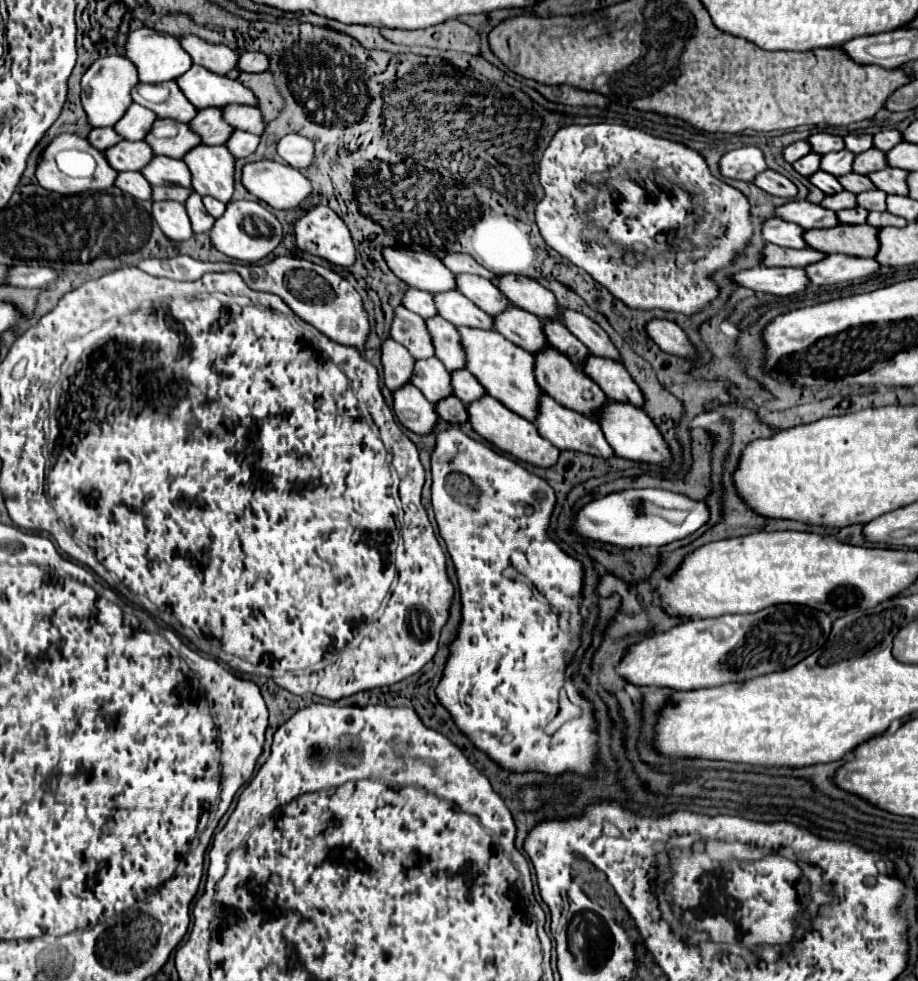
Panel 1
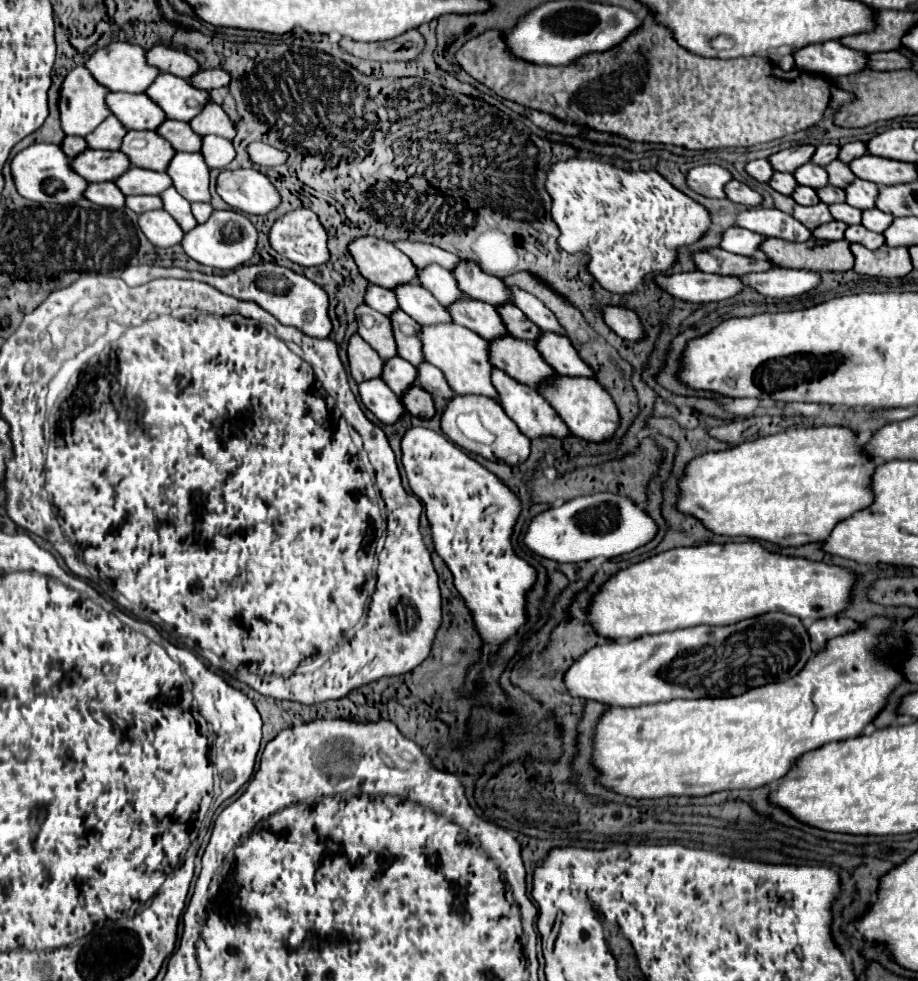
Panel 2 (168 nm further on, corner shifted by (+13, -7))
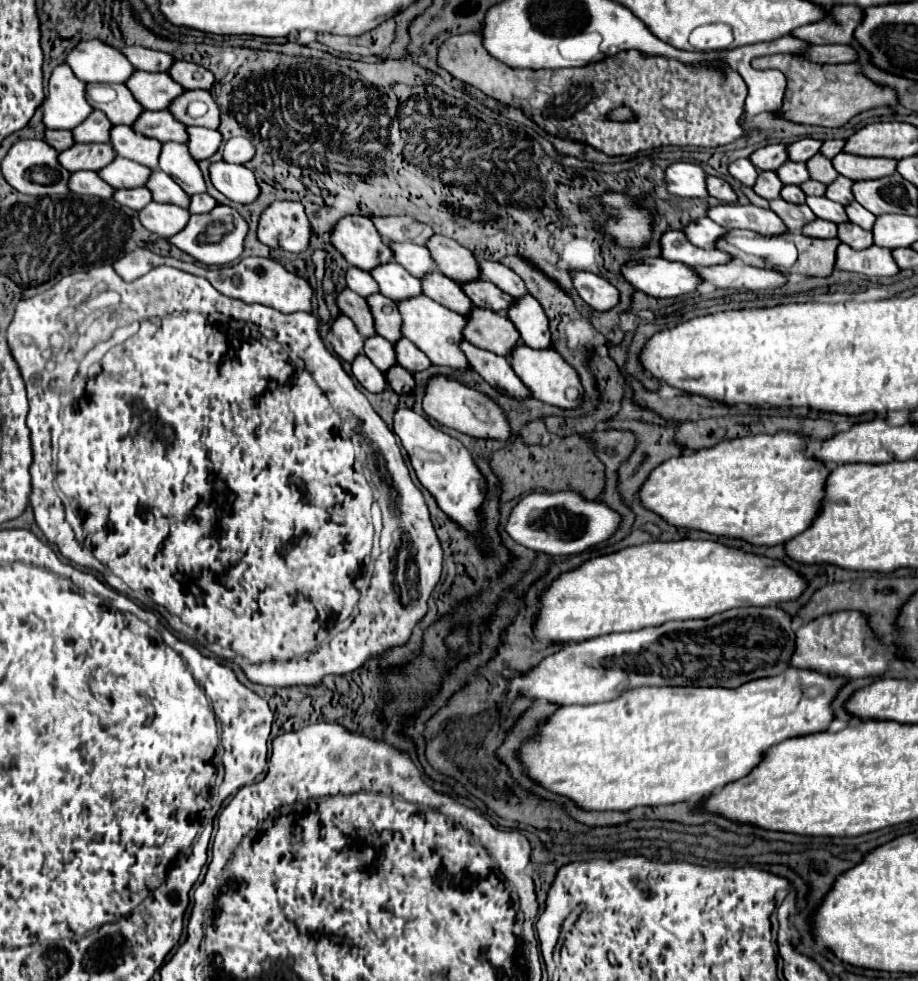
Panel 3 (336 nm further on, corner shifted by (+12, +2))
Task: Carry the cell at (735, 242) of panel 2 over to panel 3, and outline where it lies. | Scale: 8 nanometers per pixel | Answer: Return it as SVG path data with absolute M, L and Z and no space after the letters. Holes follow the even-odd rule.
M699 217L693 223L689 223L689 227L685 227L683 231L685 231L685 237L693 245L705 249L707 245L713 245L721 235L725 235L727 229L723 229L721 225L713 223L709 217Z

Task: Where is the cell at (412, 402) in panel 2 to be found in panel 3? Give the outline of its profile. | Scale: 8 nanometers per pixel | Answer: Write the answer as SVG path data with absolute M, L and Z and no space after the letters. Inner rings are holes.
M401 365L389 367L389 371L385 371L385 379L387 379L387 385L389 385L397 395L405 395L405 393L411 393L411 391L415 389L413 375L411 375L409 371L405 371Z

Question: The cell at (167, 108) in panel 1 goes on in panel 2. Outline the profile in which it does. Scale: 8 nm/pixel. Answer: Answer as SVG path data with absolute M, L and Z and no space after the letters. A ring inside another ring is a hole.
M110 92L106 98L108 108L126 126L126 130L156 130L164 120L164 112L146 94Z

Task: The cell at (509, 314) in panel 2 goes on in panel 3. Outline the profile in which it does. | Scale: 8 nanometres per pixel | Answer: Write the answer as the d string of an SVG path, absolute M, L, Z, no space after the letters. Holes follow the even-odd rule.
M473 279L469 283L461 283L461 289L465 291L465 295L471 299L471 303L475 307L487 307L491 311L497 311L497 313L505 313L511 303L513 303L513 297L503 293L497 285L485 281L485 279Z

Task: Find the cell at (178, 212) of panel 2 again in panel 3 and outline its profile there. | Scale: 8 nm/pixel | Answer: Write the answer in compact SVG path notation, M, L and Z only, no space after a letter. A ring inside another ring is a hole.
M153 169L153 175L149 175L149 183L145 183L145 187L151 191L157 203L173 203L185 209L189 207L187 193L161 169Z

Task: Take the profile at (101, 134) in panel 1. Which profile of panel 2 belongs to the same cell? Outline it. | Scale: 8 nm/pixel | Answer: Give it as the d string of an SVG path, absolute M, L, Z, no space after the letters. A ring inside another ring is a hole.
M66 136L64 142L62 142L62 150L66 156L74 158L78 156L82 150L88 150L88 142L86 138L78 138L78 136Z

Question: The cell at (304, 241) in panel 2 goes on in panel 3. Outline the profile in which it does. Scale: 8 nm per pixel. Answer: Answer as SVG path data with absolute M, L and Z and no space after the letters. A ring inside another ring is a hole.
M273 201L259 217L259 227L257 227L257 239L271 247L271 249L285 249L291 253L301 253L309 247L309 237L311 237L311 225L305 215L305 209L301 203L295 201Z

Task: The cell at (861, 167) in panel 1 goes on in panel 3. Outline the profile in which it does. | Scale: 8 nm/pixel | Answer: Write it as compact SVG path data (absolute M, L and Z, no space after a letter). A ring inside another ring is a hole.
M813 155L813 159L809 159L805 167L809 167L809 175L811 175L811 179L821 181L821 183L825 183L825 185L833 183L833 181L839 177L837 171L833 169L831 161L825 159L823 155Z

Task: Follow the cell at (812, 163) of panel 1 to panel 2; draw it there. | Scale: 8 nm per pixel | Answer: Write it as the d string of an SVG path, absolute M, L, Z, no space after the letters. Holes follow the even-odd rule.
M774 172L774 176L770 178L768 184L770 184L774 190L782 192L782 194L792 194L794 188L798 186L794 174L788 174L788 172Z

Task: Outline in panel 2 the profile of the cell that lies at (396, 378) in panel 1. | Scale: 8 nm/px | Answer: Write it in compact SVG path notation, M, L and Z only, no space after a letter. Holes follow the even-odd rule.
M354 334L350 338L348 358L350 358L352 378L358 384L364 382L364 380L372 380L372 378L382 376L384 358L380 358L380 354L376 350L372 350L370 344L366 344L366 340L362 340L358 334Z

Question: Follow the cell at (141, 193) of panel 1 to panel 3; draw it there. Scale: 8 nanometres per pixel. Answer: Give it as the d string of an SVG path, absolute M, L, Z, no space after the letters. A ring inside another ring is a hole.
M77 171L69 177L69 191L75 195L93 195L99 199L111 199L113 187L103 183L103 179L93 171Z

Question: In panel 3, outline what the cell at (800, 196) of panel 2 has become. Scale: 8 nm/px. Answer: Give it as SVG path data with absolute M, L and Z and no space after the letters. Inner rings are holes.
M785 185L781 189L781 199L789 201L789 203L795 203L795 205L803 205L805 203L805 195L797 185Z

